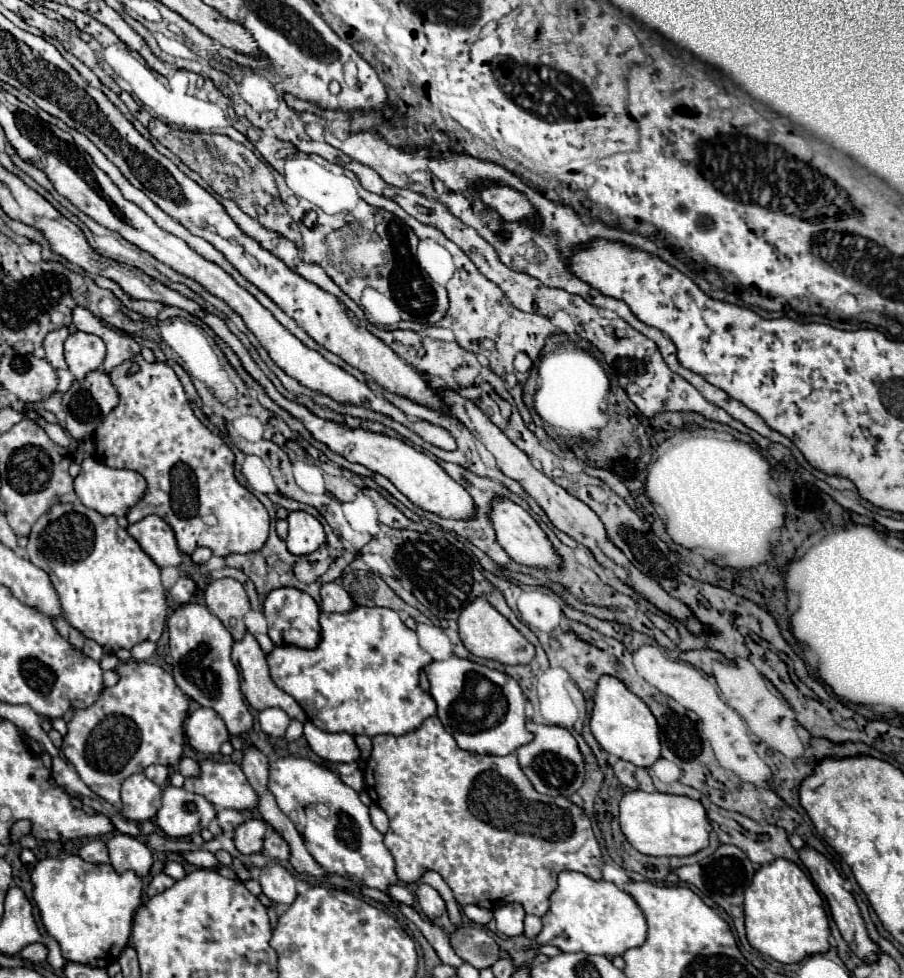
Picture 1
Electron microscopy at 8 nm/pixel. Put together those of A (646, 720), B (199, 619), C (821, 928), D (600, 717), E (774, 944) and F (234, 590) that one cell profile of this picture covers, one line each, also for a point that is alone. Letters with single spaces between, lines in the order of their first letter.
A D
B
C E
F

